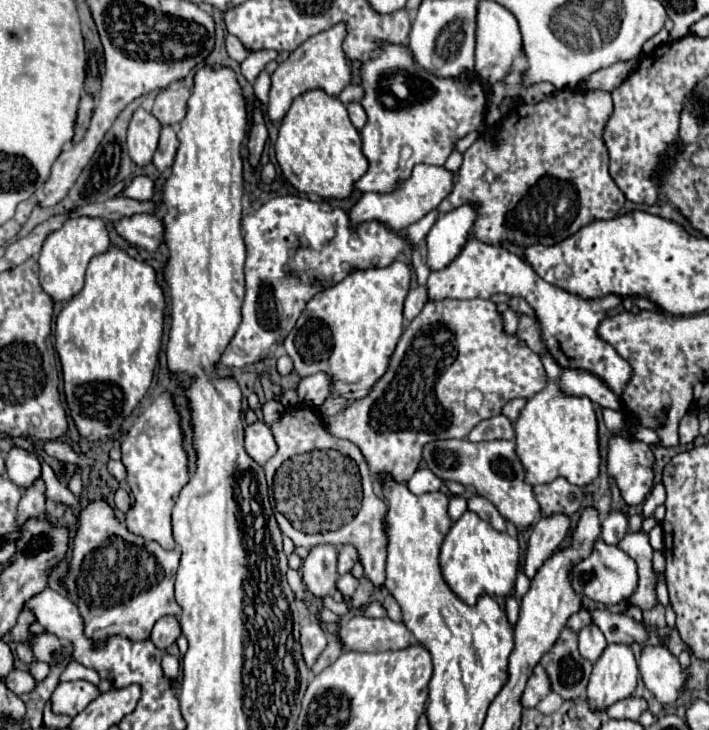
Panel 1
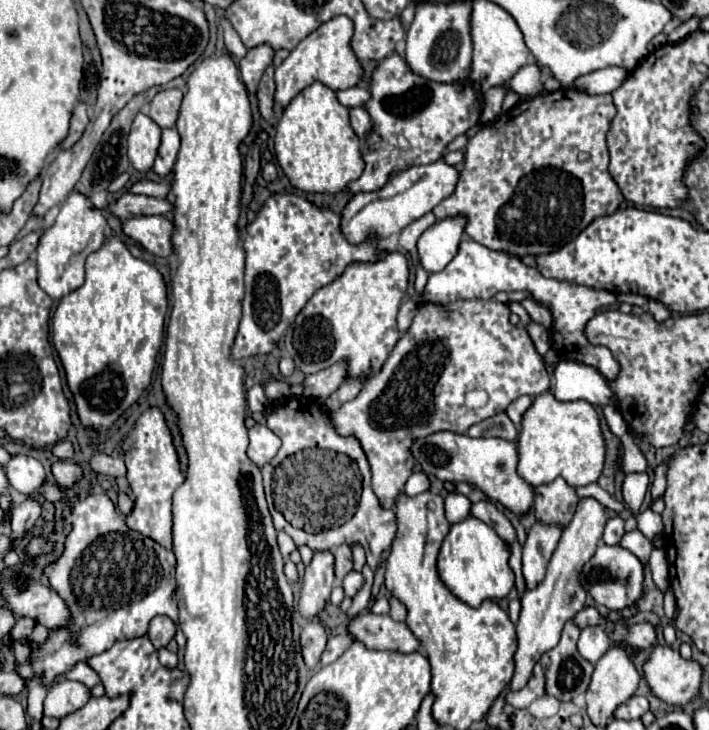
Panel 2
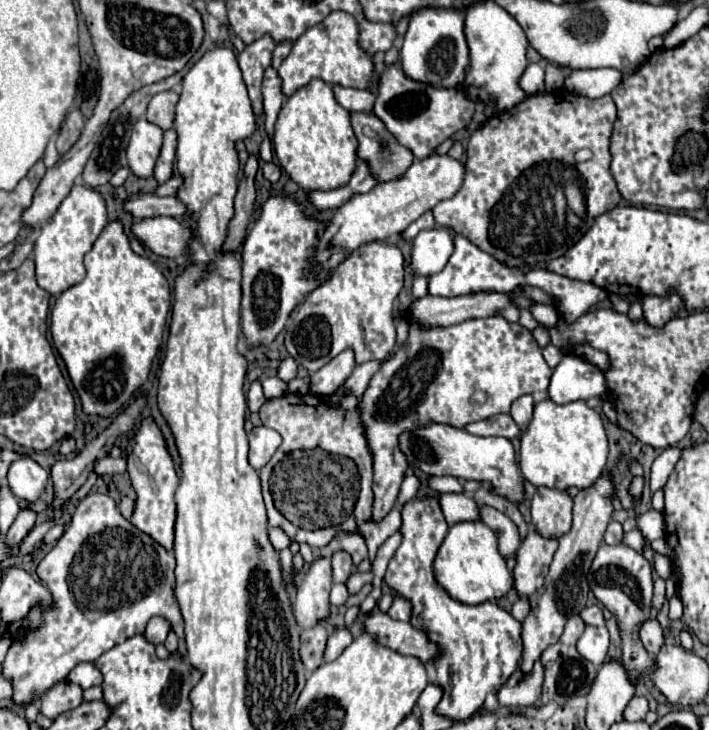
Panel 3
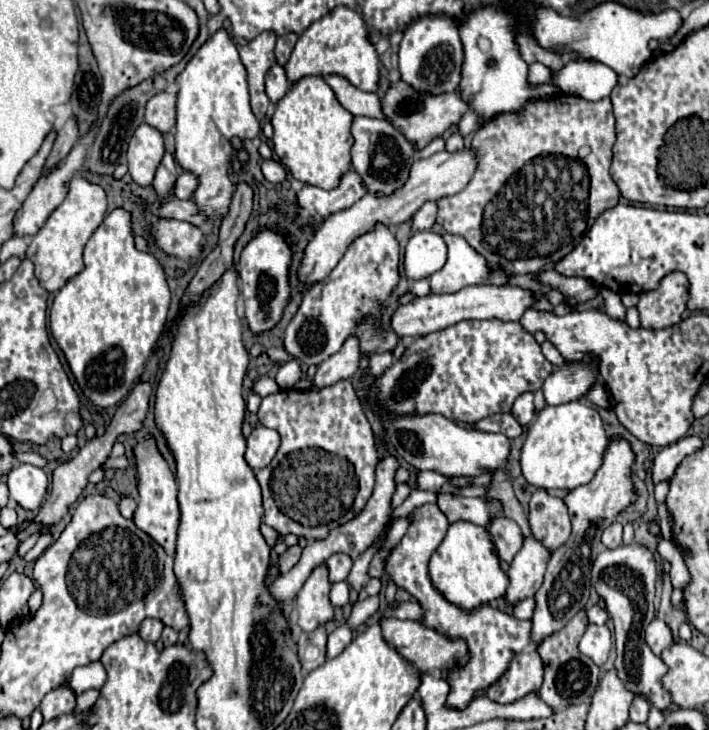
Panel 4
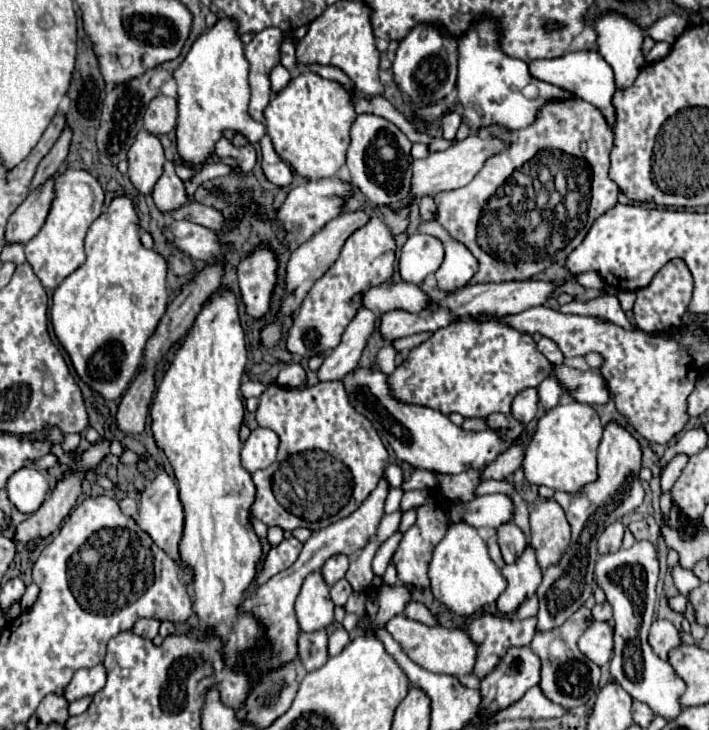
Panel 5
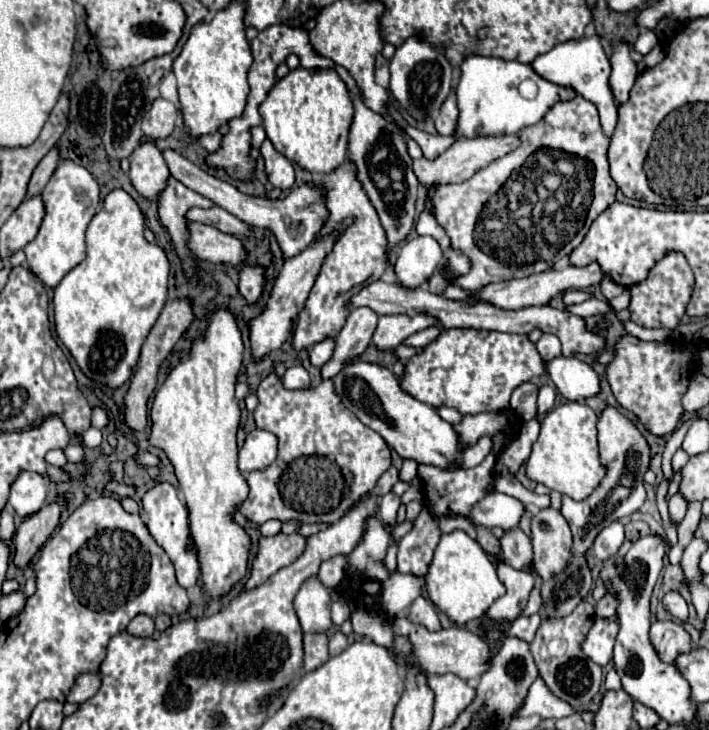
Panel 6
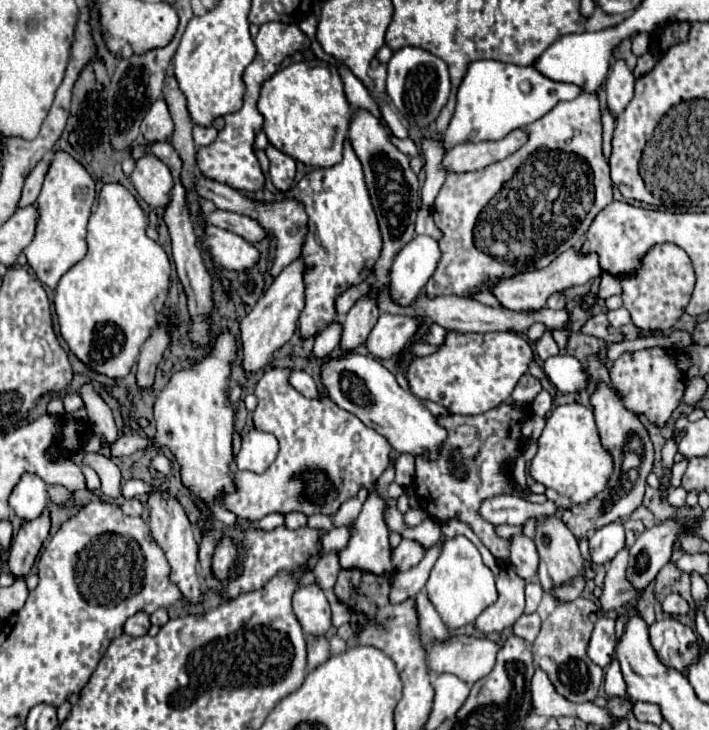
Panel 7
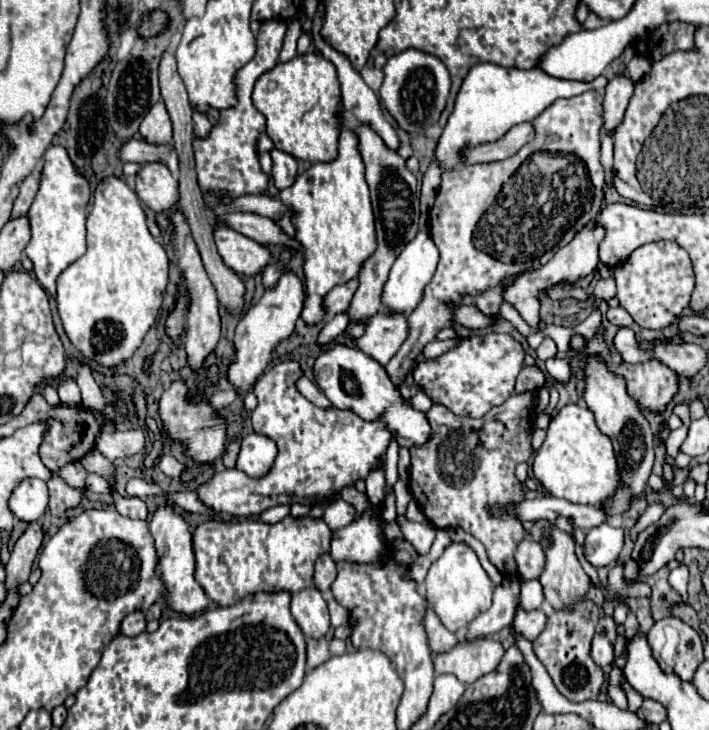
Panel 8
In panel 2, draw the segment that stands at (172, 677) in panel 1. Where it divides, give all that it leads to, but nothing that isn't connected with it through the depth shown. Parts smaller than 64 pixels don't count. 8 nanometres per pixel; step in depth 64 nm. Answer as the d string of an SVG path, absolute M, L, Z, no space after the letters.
M160 648L157 650L158 658L161 664L166 668L175 668L178 664L178 657L176 653L170 652L167 648Z

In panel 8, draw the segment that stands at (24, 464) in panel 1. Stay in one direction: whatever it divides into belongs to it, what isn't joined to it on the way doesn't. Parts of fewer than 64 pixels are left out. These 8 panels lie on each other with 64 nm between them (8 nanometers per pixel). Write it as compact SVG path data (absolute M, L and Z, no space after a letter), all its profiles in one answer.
M28 478L20 486L16 486L10 496L10 510L18 520L26 524L38 522L48 510L46 482L38 478Z

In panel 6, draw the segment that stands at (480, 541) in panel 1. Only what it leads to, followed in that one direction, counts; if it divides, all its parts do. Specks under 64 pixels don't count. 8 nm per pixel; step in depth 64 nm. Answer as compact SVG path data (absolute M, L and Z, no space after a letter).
M462 530L440 536L426 576L426 590L434 606L456 626L464 626L466 622L484 616L488 606L504 594L504 586L496 576L496 566L486 558L482 546Z

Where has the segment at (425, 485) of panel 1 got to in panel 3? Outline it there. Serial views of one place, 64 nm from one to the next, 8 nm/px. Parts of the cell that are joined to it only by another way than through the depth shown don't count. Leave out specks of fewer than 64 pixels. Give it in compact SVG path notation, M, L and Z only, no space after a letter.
M408 476L408 478L404 478L396 502L398 502L398 504L406 504L408 500L412 500L412 498L418 494L418 488L420 488L420 480L418 480L416 476Z

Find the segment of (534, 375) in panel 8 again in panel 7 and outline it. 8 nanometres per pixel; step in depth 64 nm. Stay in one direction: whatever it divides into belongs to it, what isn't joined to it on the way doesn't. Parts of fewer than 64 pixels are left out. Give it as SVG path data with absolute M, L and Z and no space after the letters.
M526 372L526 374L518 380L518 384L516 384L516 388L514 388L514 392L512 392L512 400L514 400L518 406L528 408L540 390L542 390L540 380Z

